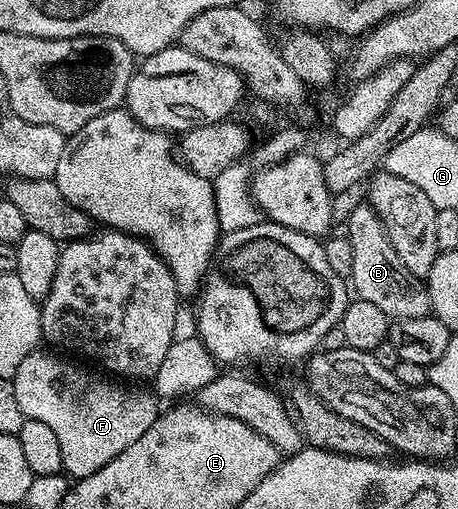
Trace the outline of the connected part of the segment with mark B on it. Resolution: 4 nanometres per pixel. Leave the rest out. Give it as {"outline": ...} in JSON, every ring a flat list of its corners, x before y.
{"outline":[[363,203,359,207,355,207,355,211,351,211,351,215,347,218,347,225,349,225,347,236,355,251,355,260,351,267,353,272,352,292,362,301,375,303,375,307,379,307,379,311,383,311,390,319,419,319,430,316,428,284,422,278,411,275,411,271,407,271,407,267,403,267,403,259,399,259,399,255,395,255,395,247,391,245,385,225,373,206]]}

